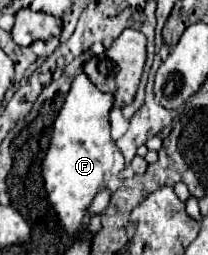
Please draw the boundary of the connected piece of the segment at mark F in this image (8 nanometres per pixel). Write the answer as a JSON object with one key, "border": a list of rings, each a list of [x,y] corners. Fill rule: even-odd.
{"border":[[[79,73],[65,97],[65,103],[53,123],[53,137],[43,159],[43,179],[49,201],[59,215],[63,229],[75,235],[87,215],[87,209],[99,189],[121,173],[123,155],[109,135],[109,109],[113,95],[99,91],[85,73]],[[107,117],[107,123],[105,123]]]}

